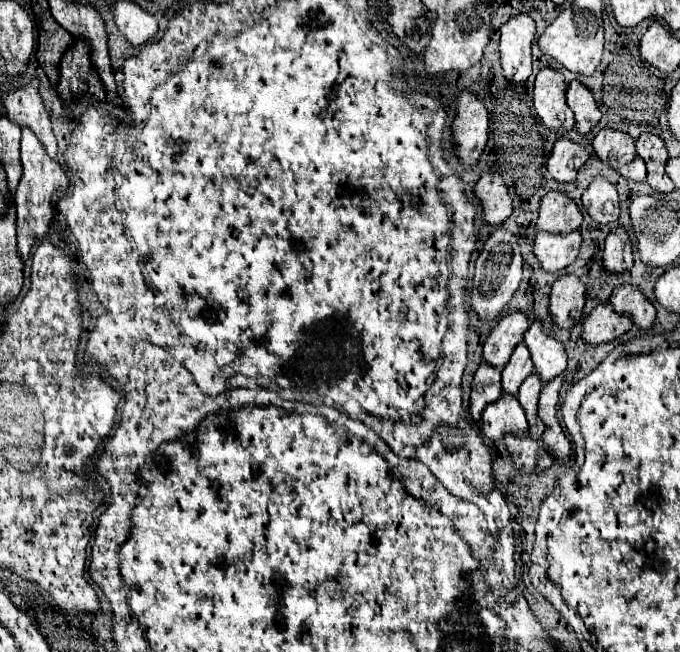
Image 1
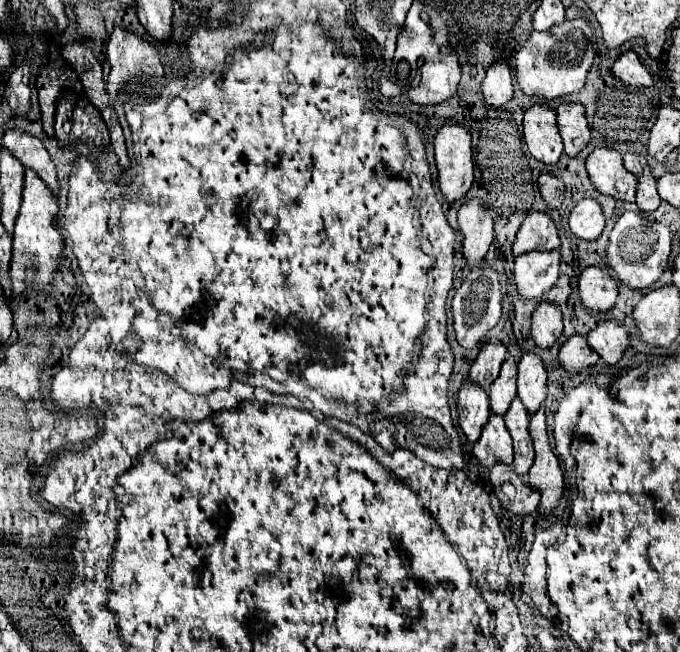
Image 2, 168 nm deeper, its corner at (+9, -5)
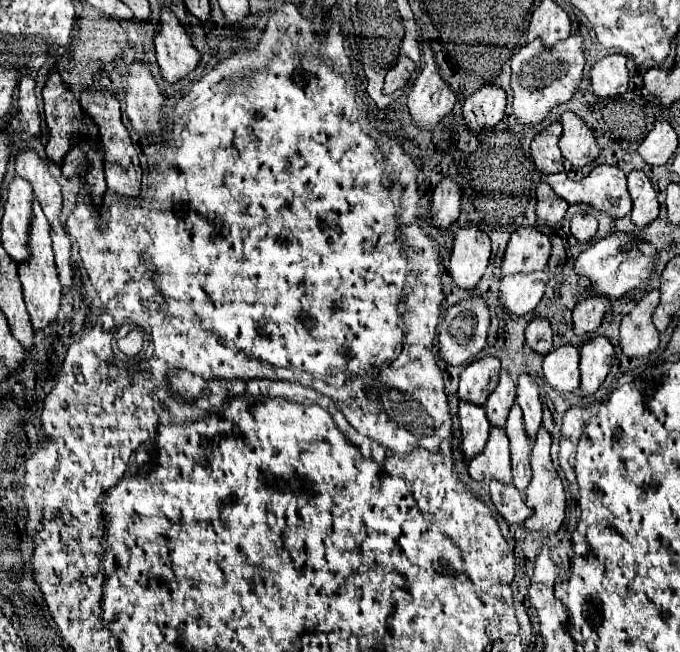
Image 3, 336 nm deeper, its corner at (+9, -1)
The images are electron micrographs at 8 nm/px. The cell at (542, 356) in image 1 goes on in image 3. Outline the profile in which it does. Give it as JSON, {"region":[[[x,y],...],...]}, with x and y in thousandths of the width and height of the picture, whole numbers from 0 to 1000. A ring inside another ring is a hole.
{"region":[[[775,572],[763,575],[760,581],[760,618],[769,627],[772,661],[784,673],[796,652],[796,609],[787,581]]]}

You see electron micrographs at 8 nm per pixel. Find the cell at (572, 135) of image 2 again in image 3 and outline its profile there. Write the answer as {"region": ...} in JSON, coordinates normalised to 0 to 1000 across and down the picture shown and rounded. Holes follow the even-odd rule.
{"region":[[[831,170],[825,183],[828,183],[828,210],[822,216],[822,225],[828,241],[846,256],[872,250],[881,238],[872,201],[843,170]]]}

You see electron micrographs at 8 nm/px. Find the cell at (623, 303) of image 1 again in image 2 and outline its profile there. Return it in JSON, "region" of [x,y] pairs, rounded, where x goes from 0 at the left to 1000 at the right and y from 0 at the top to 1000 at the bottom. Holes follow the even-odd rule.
{"region":[[[881,492],[875,508],[863,514],[863,526],[893,560],[904,560],[925,532],[925,517],[916,498],[901,492]]]}

